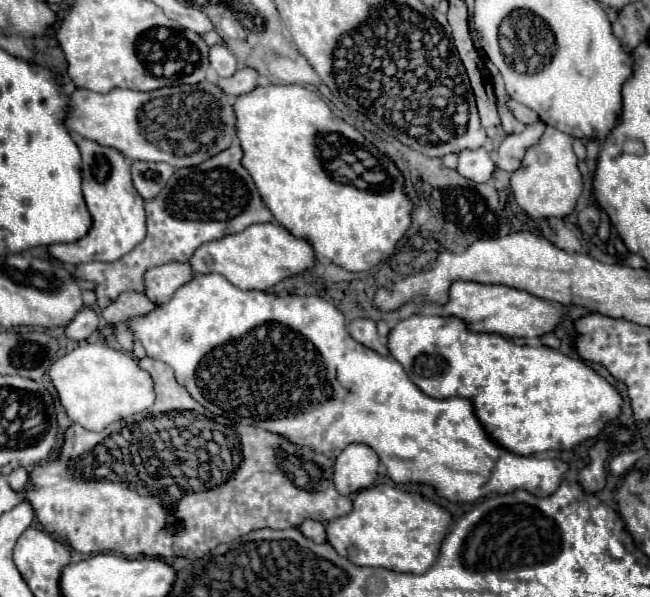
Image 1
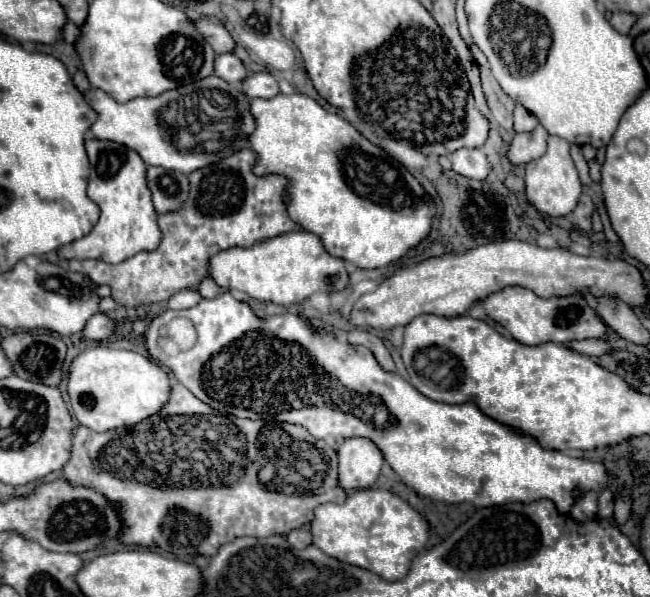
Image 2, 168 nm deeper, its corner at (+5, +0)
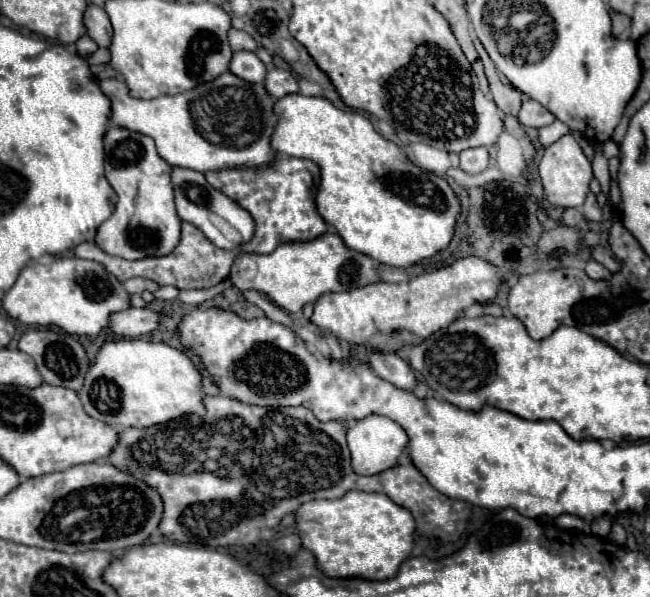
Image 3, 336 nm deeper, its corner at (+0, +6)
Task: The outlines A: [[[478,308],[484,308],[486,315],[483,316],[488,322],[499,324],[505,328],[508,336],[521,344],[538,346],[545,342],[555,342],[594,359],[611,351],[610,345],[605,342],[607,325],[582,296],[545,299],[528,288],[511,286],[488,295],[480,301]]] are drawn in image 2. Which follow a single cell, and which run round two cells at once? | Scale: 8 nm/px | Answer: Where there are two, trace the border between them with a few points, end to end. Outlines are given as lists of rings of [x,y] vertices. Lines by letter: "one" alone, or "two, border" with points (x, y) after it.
A: two, border (604, 340), (602, 338), (572, 339), (563, 344)

